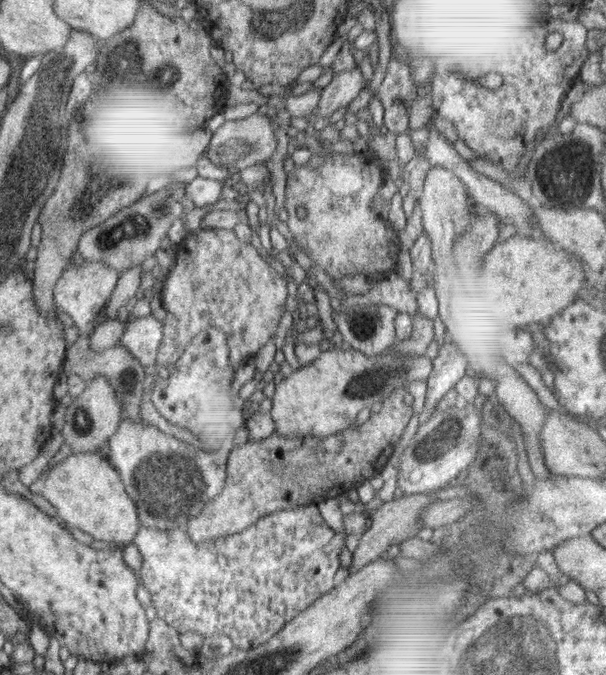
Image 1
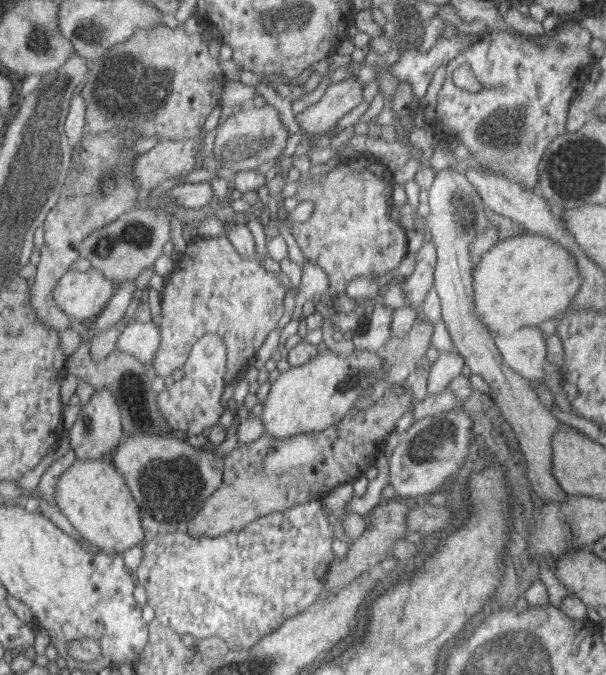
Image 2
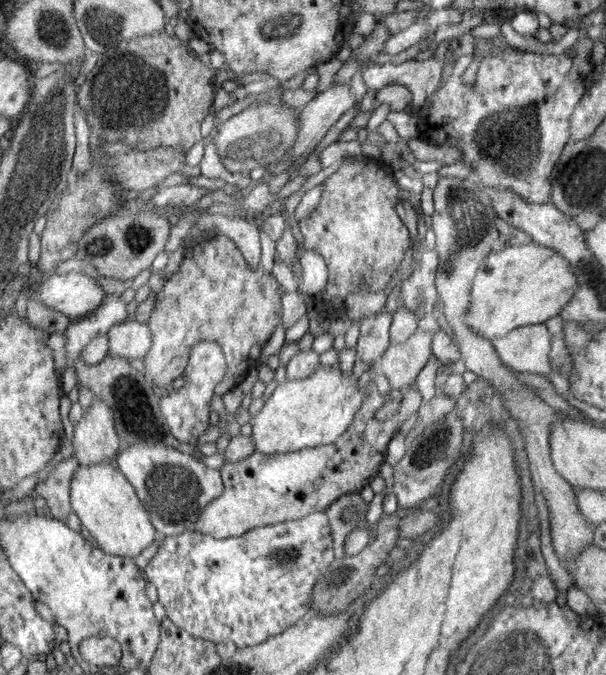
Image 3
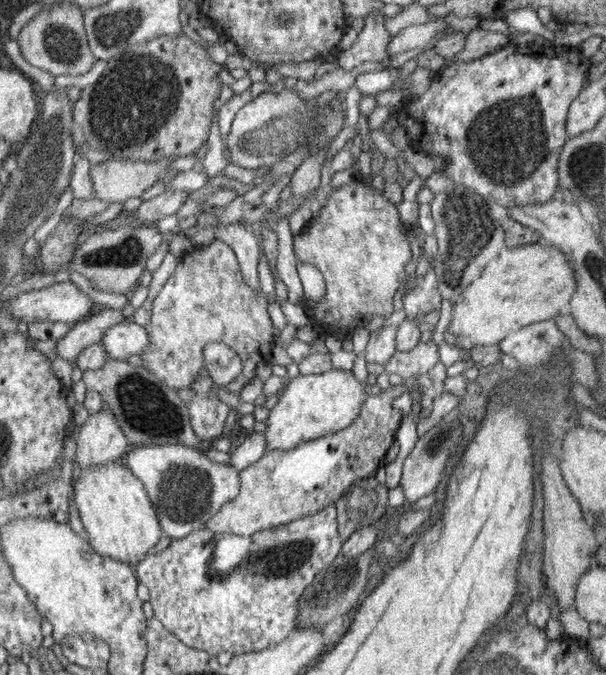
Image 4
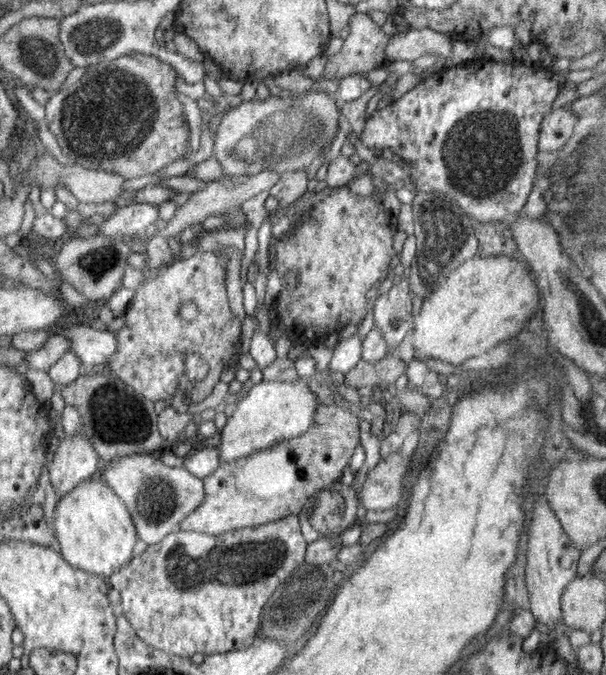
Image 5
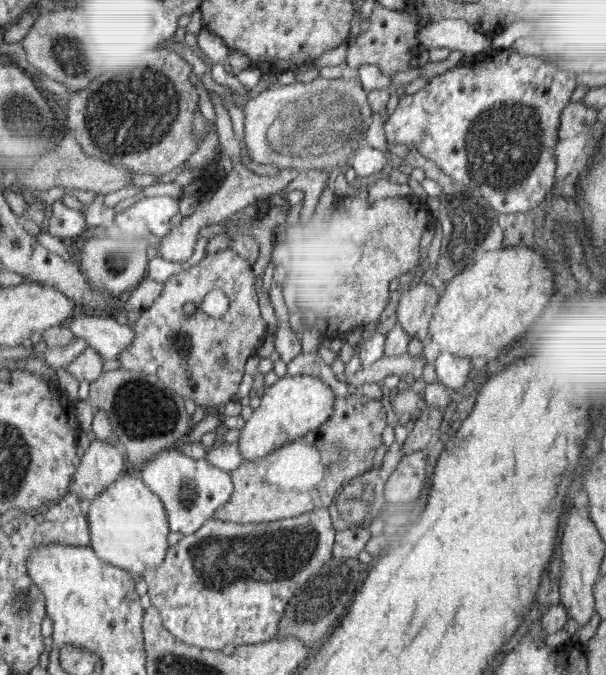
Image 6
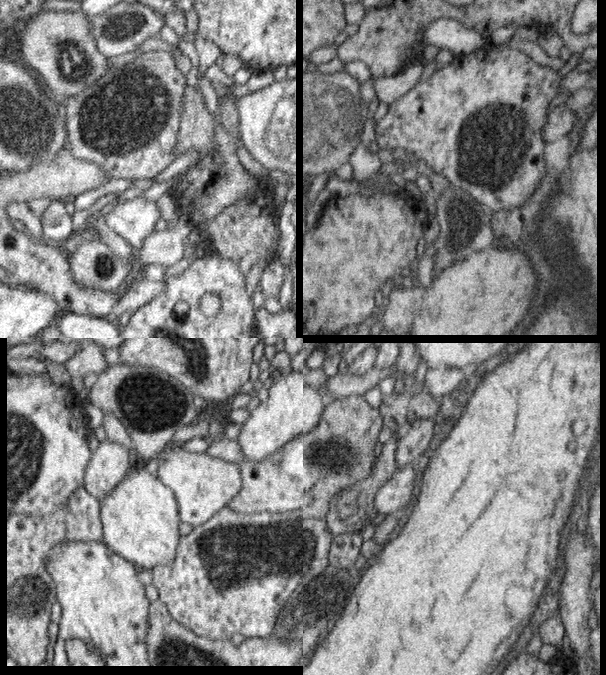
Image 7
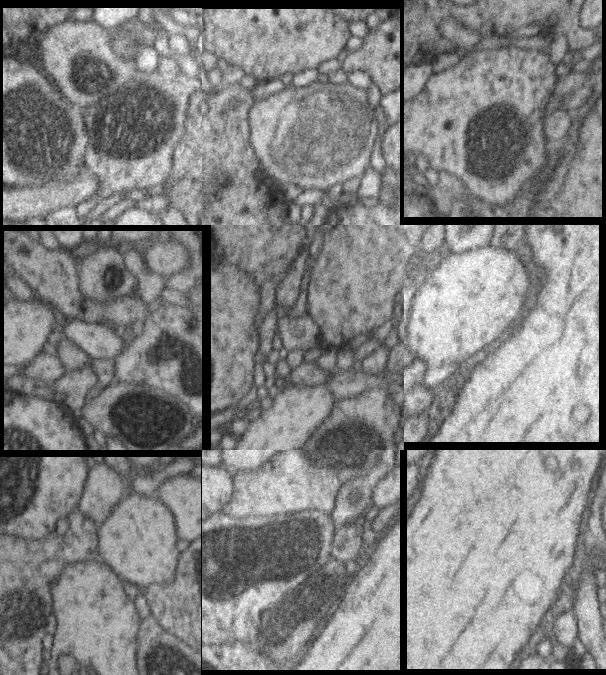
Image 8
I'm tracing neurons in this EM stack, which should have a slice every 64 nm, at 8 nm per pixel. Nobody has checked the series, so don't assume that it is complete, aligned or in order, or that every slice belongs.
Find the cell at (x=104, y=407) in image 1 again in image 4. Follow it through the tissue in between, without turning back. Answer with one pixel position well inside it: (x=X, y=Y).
(x=102, y=441)

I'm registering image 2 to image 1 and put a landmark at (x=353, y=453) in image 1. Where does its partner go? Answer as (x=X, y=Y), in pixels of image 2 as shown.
(x=345, y=446)

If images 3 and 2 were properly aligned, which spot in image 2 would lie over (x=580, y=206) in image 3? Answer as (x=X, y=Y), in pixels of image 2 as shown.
(x=574, y=195)

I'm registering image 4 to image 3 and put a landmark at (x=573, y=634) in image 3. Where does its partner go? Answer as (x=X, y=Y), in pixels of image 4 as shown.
(x=562, y=653)

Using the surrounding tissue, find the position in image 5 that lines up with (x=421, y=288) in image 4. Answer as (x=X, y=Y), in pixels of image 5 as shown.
(x=392, y=288)

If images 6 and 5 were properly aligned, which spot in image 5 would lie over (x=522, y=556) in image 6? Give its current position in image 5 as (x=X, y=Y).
(x=494, y=568)

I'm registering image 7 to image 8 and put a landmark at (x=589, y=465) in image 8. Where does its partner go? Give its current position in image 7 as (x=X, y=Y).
(x=580, y=476)

